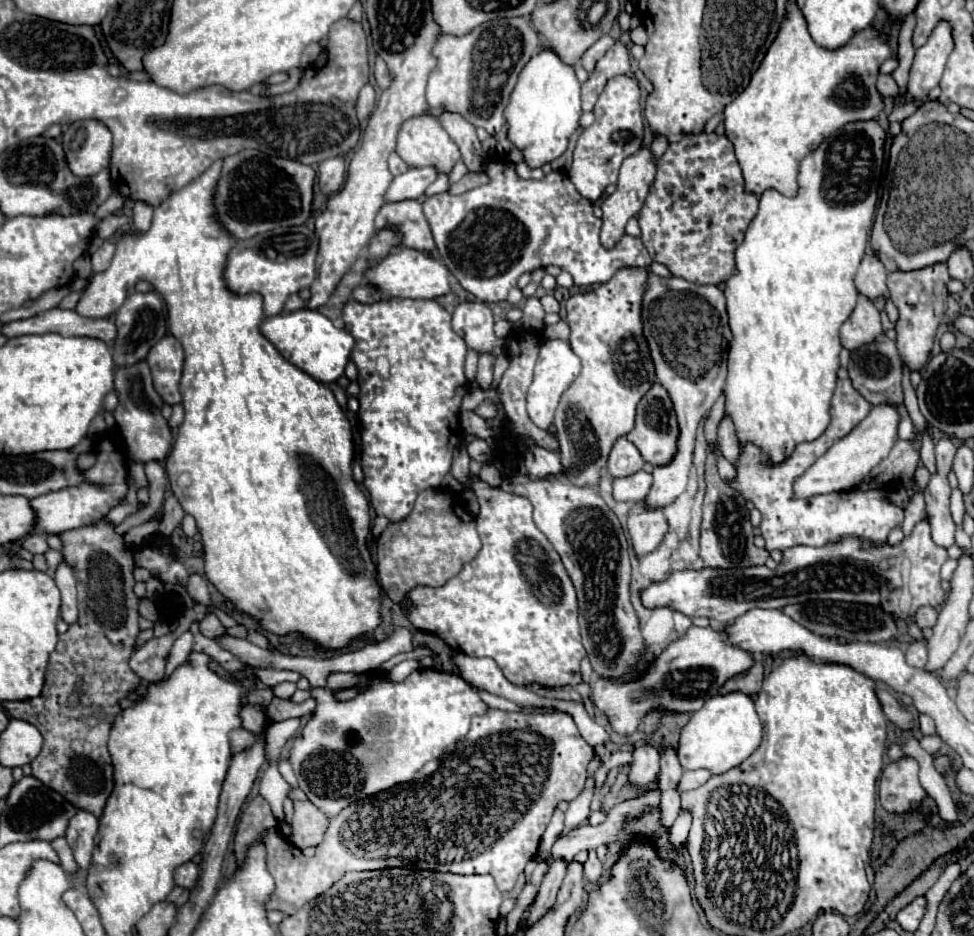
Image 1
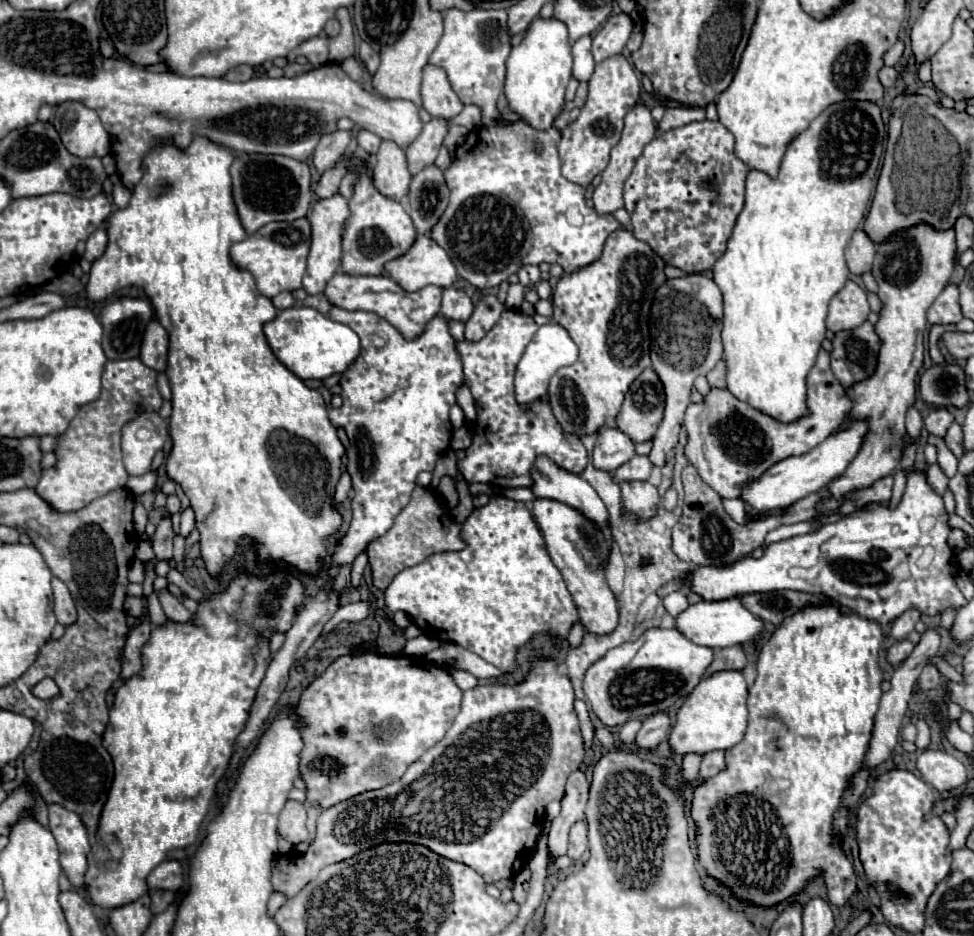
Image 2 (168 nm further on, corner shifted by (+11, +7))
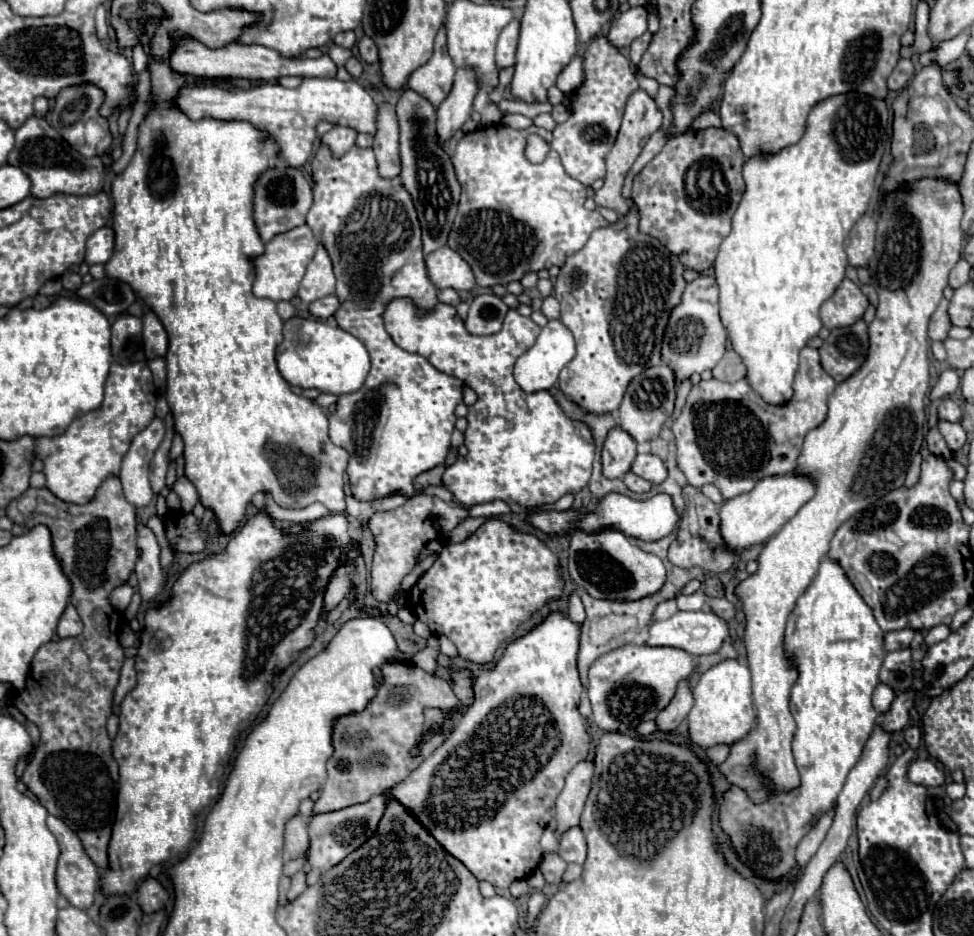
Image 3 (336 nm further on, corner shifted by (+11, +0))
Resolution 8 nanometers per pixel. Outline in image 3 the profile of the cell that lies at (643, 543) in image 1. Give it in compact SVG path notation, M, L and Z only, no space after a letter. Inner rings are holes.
M626 473L626 475L624 475L624 483L626 483L626 487L628 487L630 491L634 491L634 493L646 493L646 491L650 491L650 487L652 487L648 481L636 477L634 473Z

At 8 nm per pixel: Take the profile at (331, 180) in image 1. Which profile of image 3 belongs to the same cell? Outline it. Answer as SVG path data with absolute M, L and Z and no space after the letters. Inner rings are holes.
M334 125L334 129L328 131L328 133L324 133L320 141L322 141L322 145L326 145L332 151L332 157L342 157L348 149L354 147L356 135L358 133L354 129Z

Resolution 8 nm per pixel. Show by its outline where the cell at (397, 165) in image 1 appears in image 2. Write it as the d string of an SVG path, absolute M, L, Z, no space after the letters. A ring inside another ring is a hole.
M360 130L356 138L358 138L358 146L364 148L364 150L366 150L368 154L372 154L372 156L378 152L380 142L382 142L376 134L372 134L372 132L368 132L368 130Z

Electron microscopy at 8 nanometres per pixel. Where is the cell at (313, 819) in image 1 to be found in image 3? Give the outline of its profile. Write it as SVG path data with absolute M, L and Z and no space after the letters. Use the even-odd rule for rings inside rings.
M302 815L288 819L284 829L284 861L296 859L308 847L308 823Z

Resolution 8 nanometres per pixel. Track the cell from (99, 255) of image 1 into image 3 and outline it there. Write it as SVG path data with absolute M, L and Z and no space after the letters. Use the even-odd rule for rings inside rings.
M102 227L98 229L86 243L86 263L106 263L112 255L114 249L114 231L112 227Z

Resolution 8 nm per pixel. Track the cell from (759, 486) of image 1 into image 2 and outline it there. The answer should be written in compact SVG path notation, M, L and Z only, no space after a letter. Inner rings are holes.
M826 350L818 352L816 362L808 372L806 386L806 406L810 414L788 424L778 422L772 416L748 406L748 402L738 400L726 388L710 388L700 404L690 404L686 408L682 420L682 426L688 432L688 444L684 450L688 462L698 470L700 478L722 498L738 498L744 484L762 476L762 472L766 472L782 458L808 452L818 446L842 424L844 416L850 412L852 402L832 374L830 354Z

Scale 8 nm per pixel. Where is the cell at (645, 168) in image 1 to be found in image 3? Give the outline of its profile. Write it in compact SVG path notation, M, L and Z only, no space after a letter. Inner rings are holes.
M638 89L636 93L632 93L630 99L628 99L628 103L626 103L626 111L624 111L624 119L622 119L622 127L620 127L618 139L616 139L612 151L610 151L608 157L606 157L606 169L608 169L608 173L606 173L606 177L604 177L604 187L602 187L600 191L596 191L596 195L594 195L596 205L606 207L606 209L612 209L612 211L616 211L618 215L626 215L626 213L630 211L628 199L622 197L624 179L626 179L628 171L632 169L636 157L640 155L644 143L648 141L650 133L654 133L656 129L660 129L660 125L662 125L662 113L660 113L660 109L656 107L656 103L648 97L648 93L642 91L642 89Z

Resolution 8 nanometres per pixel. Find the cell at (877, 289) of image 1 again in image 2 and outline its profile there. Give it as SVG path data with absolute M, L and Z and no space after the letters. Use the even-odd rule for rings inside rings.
M856 230L846 246L846 262L852 274L864 274L872 268L876 244L864 230Z

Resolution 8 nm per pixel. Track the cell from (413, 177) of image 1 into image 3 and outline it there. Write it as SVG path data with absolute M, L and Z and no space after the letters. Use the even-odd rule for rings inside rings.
M458 69L454 87L436 113L436 135L440 147L444 147L446 141L450 141L452 135L458 129L462 129L464 121L470 117L472 99L476 97L476 93L478 93L476 75L470 69Z

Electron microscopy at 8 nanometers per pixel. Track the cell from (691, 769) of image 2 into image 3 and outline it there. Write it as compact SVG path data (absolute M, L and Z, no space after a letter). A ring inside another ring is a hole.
M716 745L716 747L712 747L712 749L708 749L706 751L706 757L708 757L708 761L710 763L722 763L726 757L728 757L728 745Z

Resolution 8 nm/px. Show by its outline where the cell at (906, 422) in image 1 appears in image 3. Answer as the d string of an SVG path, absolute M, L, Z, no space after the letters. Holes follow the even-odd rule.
M860 319L856 325L844 329L832 329L830 337L818 349L824 371L842 383L852 373L856 373L868 355L868 327Z

